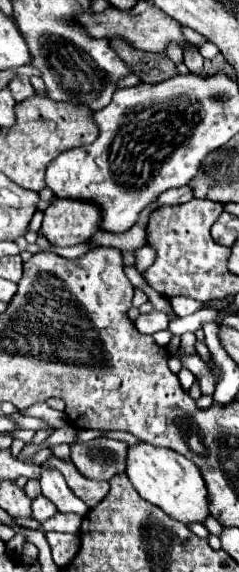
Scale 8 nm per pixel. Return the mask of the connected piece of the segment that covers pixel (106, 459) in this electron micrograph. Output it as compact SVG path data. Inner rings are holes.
M105 437L71 445L71 461L77 471L89 479L109 481L125 471L127 443Z

